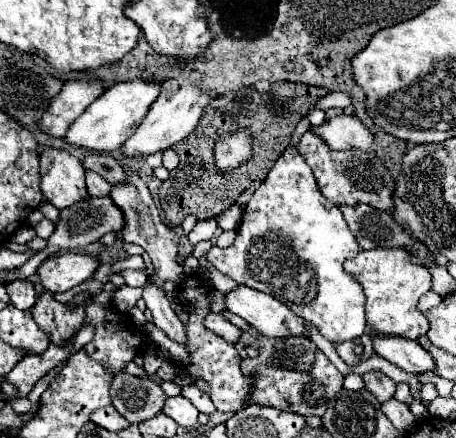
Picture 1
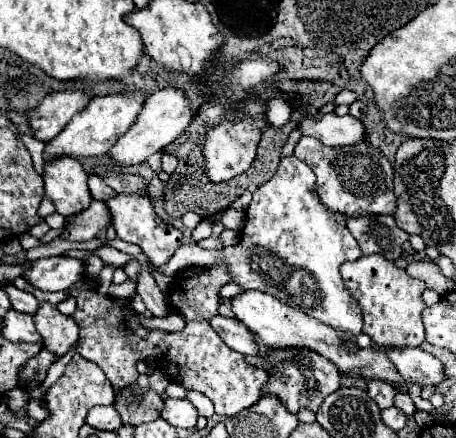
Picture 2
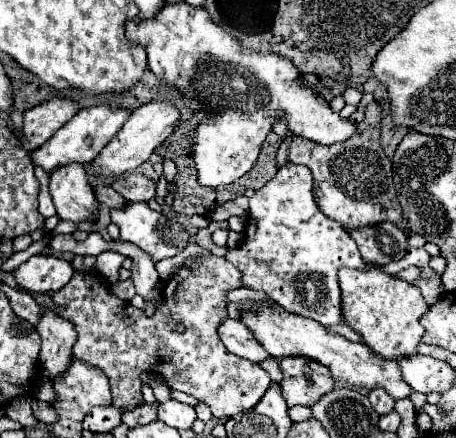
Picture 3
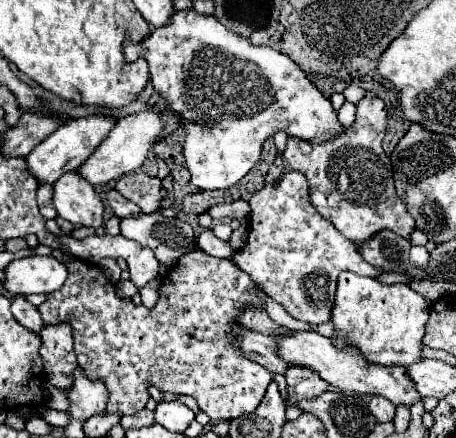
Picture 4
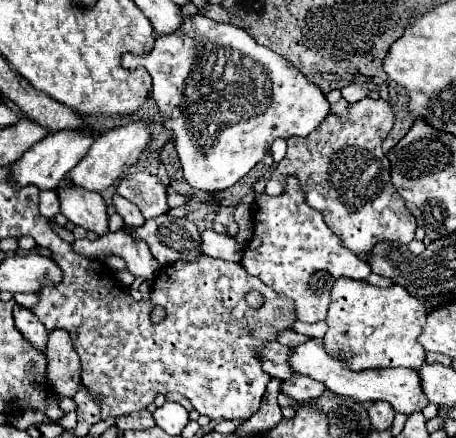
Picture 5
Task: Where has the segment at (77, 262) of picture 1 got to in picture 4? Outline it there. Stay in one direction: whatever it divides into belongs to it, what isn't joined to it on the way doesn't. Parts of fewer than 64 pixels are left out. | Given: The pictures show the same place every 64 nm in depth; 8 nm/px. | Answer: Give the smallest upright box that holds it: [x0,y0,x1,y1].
[4,256,68,294]

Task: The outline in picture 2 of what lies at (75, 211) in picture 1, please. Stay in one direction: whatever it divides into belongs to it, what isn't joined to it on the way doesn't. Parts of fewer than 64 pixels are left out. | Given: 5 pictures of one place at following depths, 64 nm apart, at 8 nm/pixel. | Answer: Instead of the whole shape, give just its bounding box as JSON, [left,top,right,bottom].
[62,200,110,242]

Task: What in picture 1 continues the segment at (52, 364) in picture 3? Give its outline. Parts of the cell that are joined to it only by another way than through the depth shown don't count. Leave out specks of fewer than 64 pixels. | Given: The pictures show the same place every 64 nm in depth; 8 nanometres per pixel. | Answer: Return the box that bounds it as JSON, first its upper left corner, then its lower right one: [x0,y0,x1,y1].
[32,292,84,346]

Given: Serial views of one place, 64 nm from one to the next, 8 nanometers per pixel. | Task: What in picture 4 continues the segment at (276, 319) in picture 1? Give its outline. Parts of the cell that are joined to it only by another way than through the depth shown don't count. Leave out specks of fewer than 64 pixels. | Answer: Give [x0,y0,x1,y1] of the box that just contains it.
[276,332,422,406]

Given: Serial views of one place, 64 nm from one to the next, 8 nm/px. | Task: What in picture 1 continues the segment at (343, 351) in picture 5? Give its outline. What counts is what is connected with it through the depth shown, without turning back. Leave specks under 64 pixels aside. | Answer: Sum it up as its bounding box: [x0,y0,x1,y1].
[344,248,430,340]

